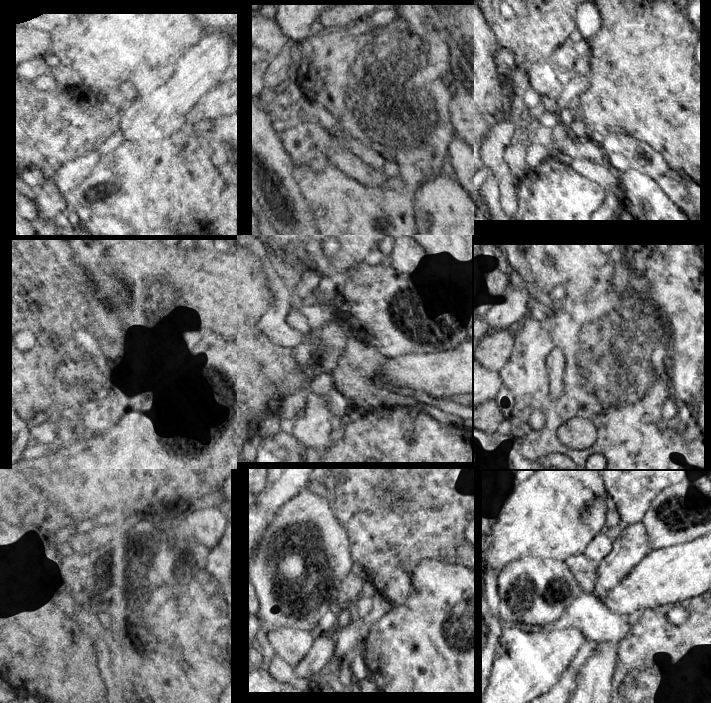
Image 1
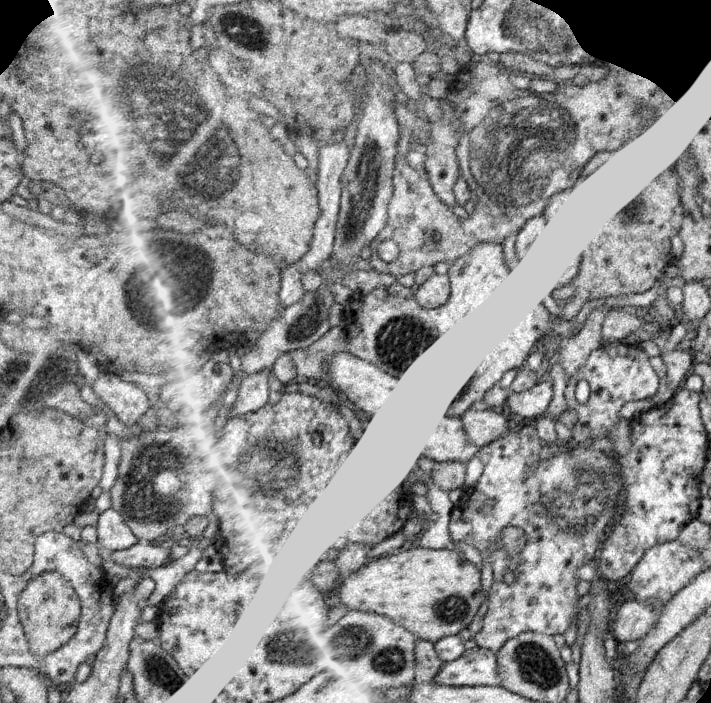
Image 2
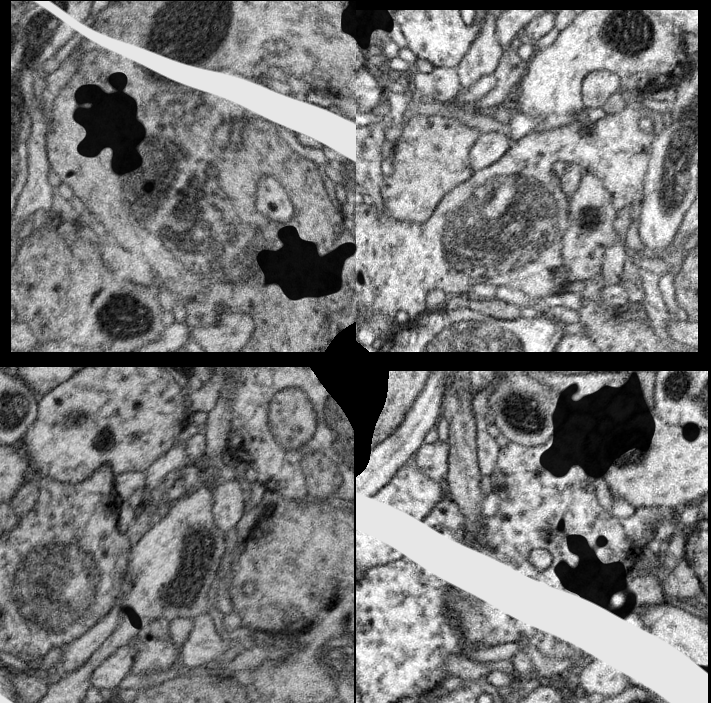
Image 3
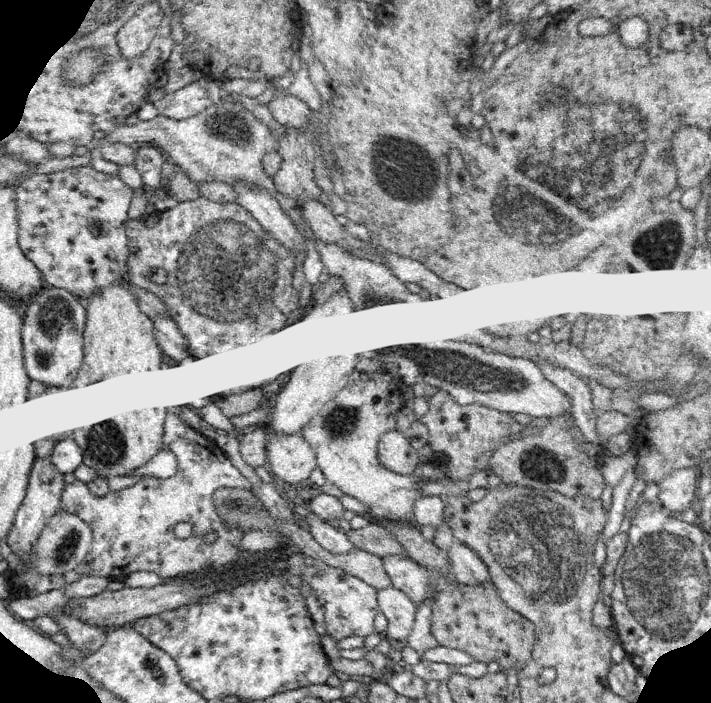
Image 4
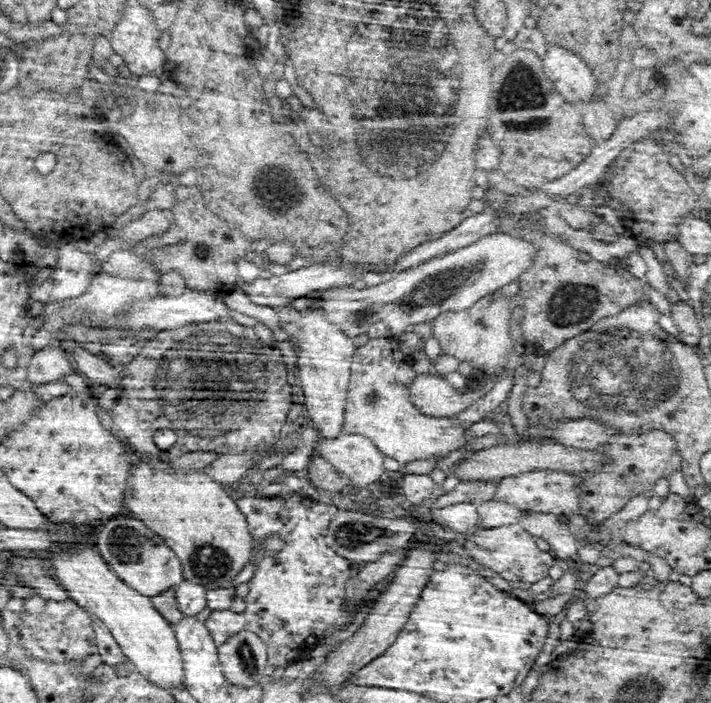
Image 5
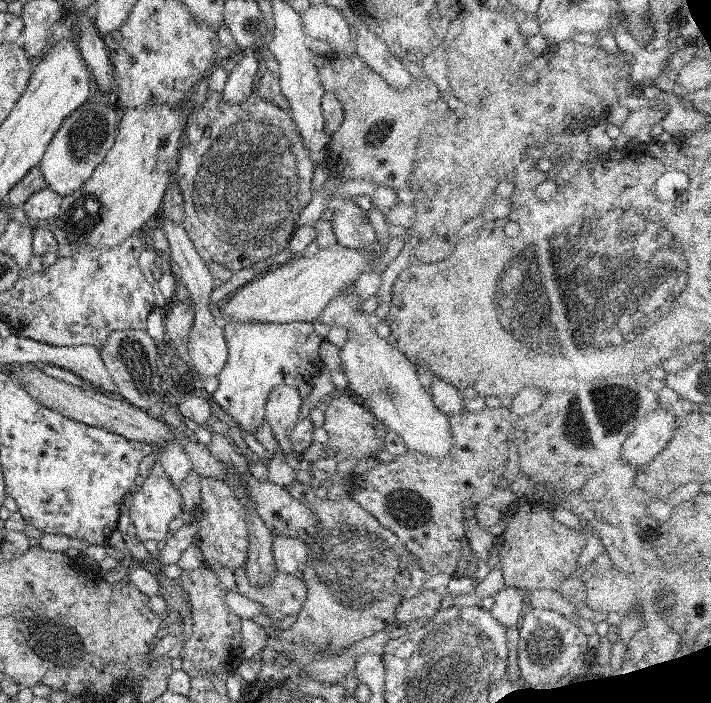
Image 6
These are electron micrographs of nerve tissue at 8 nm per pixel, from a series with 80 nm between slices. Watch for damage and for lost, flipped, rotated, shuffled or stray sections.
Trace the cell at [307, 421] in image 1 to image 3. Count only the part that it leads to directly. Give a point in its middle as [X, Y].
[76, 651]

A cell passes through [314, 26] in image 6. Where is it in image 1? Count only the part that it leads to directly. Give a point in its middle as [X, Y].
[293, 644]

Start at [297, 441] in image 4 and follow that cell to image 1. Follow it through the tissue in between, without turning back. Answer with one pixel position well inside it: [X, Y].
[495, 352]

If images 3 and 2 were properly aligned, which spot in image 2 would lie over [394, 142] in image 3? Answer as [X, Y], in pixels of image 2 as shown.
[668, 263]

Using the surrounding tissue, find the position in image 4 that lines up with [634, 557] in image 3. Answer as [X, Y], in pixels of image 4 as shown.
[216, 452]

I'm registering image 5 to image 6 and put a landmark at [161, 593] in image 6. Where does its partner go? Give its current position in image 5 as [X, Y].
[611, 577]

